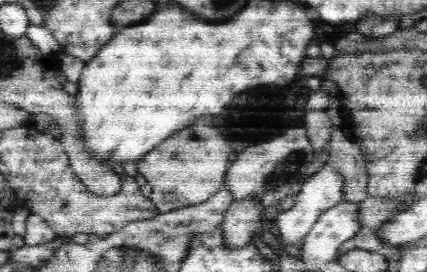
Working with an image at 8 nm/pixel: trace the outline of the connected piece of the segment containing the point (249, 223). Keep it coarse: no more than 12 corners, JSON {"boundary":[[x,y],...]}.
{"boundary":[[260,200],[233,201],[220,224],[229,249],[265,227]]}

